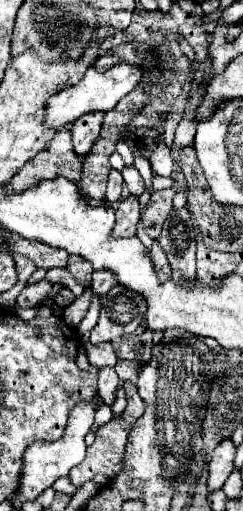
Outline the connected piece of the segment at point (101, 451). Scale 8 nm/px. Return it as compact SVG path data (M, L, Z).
M126 380L124 382L124 390L126 390L126 400L128 400L128 406L126 406L126 410L120 414L120 416L116 416L116 418L112 418L110 422L106 422L106 424L102 424L98 430L96 430L96 440L94 440L94 444L92 446L88 446L88 452L86 452L86 458L78 464L78 466L74 466L72 470L70 470L70 482L76 486L76 488L82 488L86 482L90 482L96 474L102 474L102 476L106 476L108 480L112 480L118 472L122 472L122 468L124 468L124 450L126 450L126 442L128 442L128 432L130 432L130 428L134 426L134 422L142 416L142 412L144 412L144 400L140 398L140 394L138 394L138 390L136 390L136 386L130 382L130 380Z

